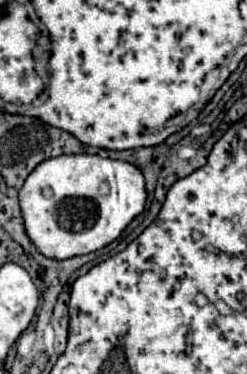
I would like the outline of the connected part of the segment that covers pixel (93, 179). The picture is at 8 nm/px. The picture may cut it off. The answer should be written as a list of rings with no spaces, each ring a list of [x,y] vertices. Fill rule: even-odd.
[[[63,154],[43,160],[19,190],[27,236],[43,256],[55,260],[89,254],[111,244],[143,212],[145,200],[145,180],[133,164],[93,154]]]

